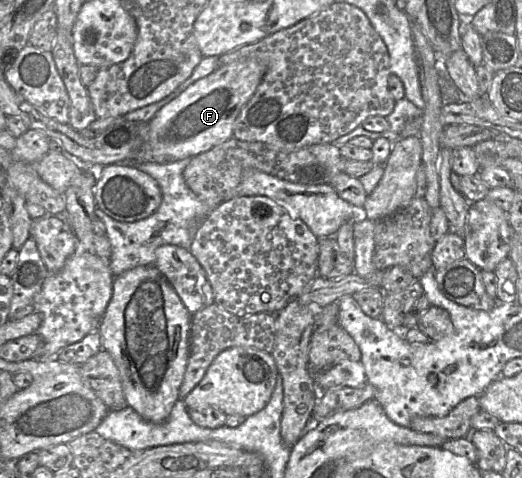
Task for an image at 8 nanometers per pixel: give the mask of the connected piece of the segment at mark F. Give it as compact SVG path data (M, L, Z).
M248 59L218 66L211 74L195 81L148 121L146 141L137 152L134 163L165 163L191 158L232 138L235 121L266 70L260 59Z

